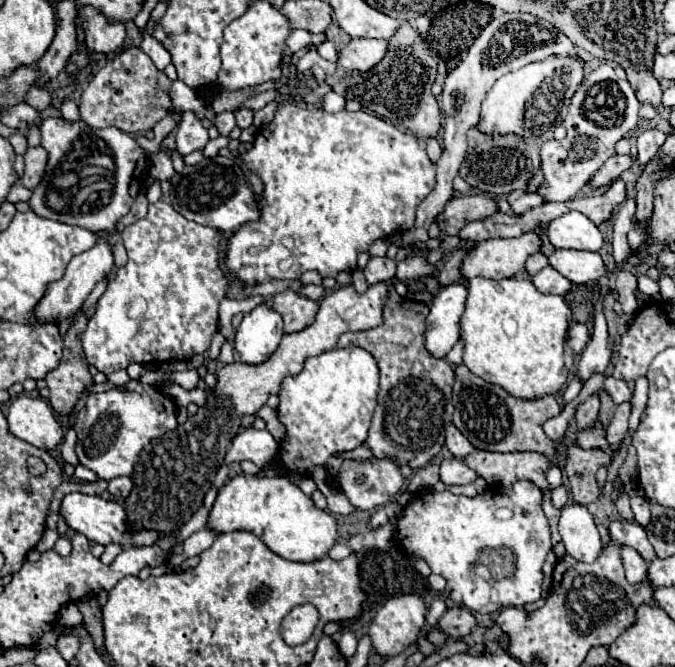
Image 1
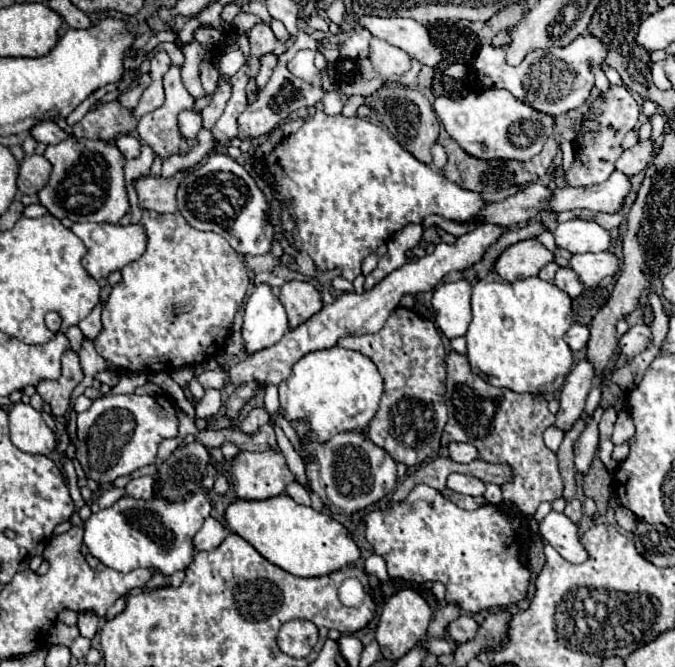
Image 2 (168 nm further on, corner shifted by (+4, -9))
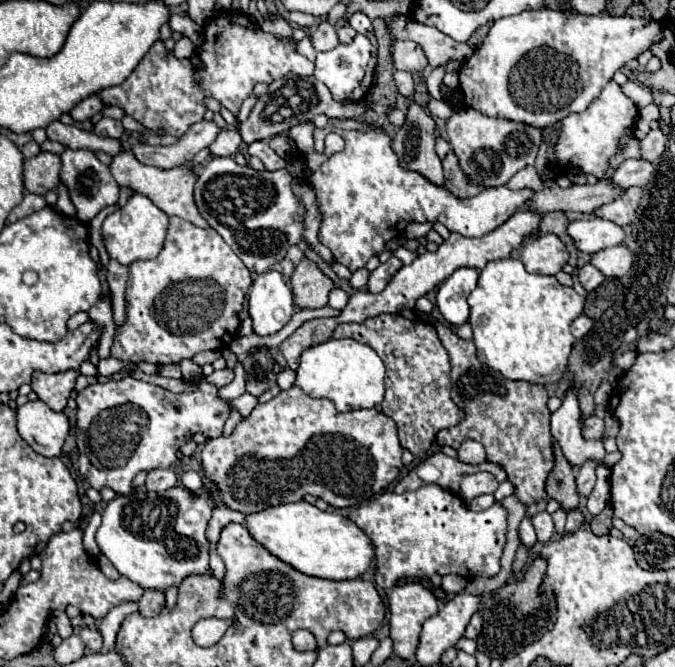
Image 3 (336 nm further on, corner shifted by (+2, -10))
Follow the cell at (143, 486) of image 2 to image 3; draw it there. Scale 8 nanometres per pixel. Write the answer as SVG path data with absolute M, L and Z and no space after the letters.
M165 468L165 470L151 470L147 474L147 488L161 492L161 490L169 490L173 486L177 486L177 474L173 468Z

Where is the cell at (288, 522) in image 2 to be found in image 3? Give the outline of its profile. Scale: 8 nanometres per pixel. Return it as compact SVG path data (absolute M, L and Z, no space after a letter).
M305 500L279 504L257 514L249 514L247 528L251 536L273 556L307 576L327 580L355 580L371 566L375 556L371 538L349 518L337 512L323 512Z

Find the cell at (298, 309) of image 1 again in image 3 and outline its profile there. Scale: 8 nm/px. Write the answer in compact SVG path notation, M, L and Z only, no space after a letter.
M303 258L291 276L291 288L299 308L321 308L327 304L333 282L317 268L317 264Z

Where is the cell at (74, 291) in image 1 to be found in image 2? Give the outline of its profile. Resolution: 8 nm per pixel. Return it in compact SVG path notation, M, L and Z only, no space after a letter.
M75 223L71 227L71 231L87 247L83 267L95 281L105 279L105 277L109 277L109 273L113 273L117 269L123 269L127 263L139 259L143 249L145 249L145 237L143 237L141 225L123 227L123 225L103 225L103 223Z

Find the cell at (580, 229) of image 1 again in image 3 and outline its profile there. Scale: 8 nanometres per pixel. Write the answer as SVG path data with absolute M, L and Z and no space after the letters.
M587 218L571 222L569 234L575 240L575 246L589 254L595 254L609 246L617 246L625 240L623 228L603 218Z

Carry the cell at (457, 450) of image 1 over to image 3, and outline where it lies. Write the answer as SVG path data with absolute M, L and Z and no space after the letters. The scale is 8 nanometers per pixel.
M473 440L463 442L457 452L459 452L459 460L465 464L481 464L485 460L483 458L483 454L485 454L483 446L479 442L473 442Z

